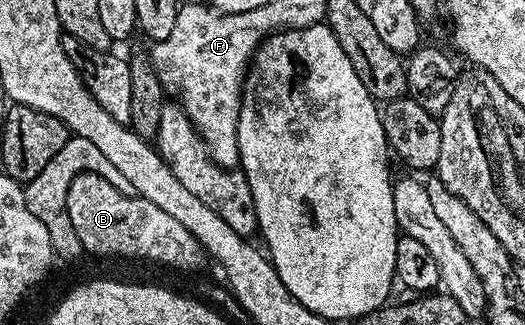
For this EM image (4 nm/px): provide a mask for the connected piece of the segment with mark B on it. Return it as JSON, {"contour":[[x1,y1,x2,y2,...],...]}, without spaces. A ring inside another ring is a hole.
{"contour":[[79,173,68,188,66,207,70,223,74,223,74,231,87,252,89,249,100,257,141,257,172,269,200,269,206,262,204,249,182,223,145,197,123,197,118,187,106,183,102,175]]}

